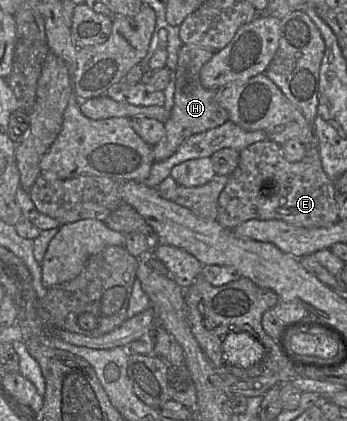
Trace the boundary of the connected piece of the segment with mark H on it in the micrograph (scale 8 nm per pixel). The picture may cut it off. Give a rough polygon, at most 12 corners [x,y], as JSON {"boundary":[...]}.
{"boundary":[[183,44],[174,70],[174,104],[153,163],[190,136],[229,120],[214,89],[200,82],[216,51]]}

